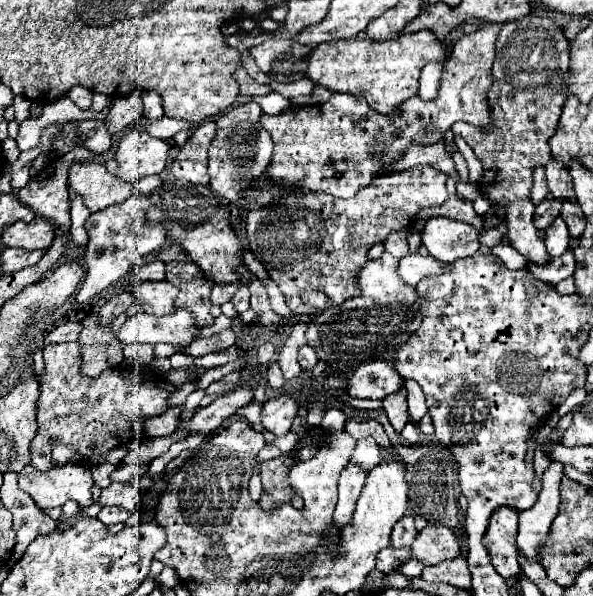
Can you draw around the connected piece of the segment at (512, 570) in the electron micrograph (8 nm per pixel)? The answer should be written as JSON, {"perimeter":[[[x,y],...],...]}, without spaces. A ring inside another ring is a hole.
{"perimeter":[[[499,507],[491,513],[487,531],[483,535],[483,545],[491,555],[491,563],[495,571],[509,579],[521,573],[517,561],[517,547],[515,547],[515,533],[517,533],[517,509]]]}

